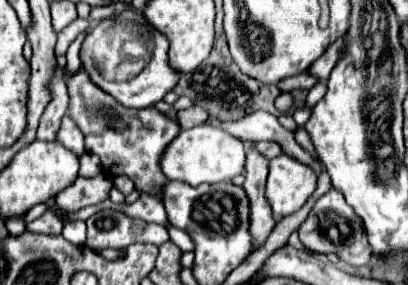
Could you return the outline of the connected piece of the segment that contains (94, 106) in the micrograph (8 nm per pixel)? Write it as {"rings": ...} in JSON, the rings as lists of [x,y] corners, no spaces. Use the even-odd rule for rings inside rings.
{"rings":[[[81,69],[75,77],[67,77],[67,73],[65,73],[65,79],[67,79],[67,89],[69,89],[69,109],[67,109],[67,115],[69,115],[69,117],[77,123],[77,127],[83,131],[83,135],[85,135],[85,149],[87,149],[89,153],[95,153],[95,155],[101,157],[103,171],[105,171],[107,175],[111,175],[111,177],[115,177],[115,175],[129,175],[131,181],[135,183],[135,189],[139,189],[139,191],[143,191],[143,193],[149,193],[149,195],[155,195],[155,197],[159,197],[159,201],[161,201],[161,199],[163,199],[163,187],[165,187],[165,183],[167,183],[167,177],[163,175],[163,171],[159,171],[159,155],[163,155],[163,149],[167,149],[167,143],[171,143],[171,139],[175,139],[175,135],[179,135],[179,129],[181,129],[179,123],[175,123],[171,117],[159,113],[155,107],[147,107],[147,109],[127,109],[127,107],[119,105],[113,97],[105,95],[99,87],[95,87],[95,85],[91,83],[89,75],[87,75],[83,69]]]}

